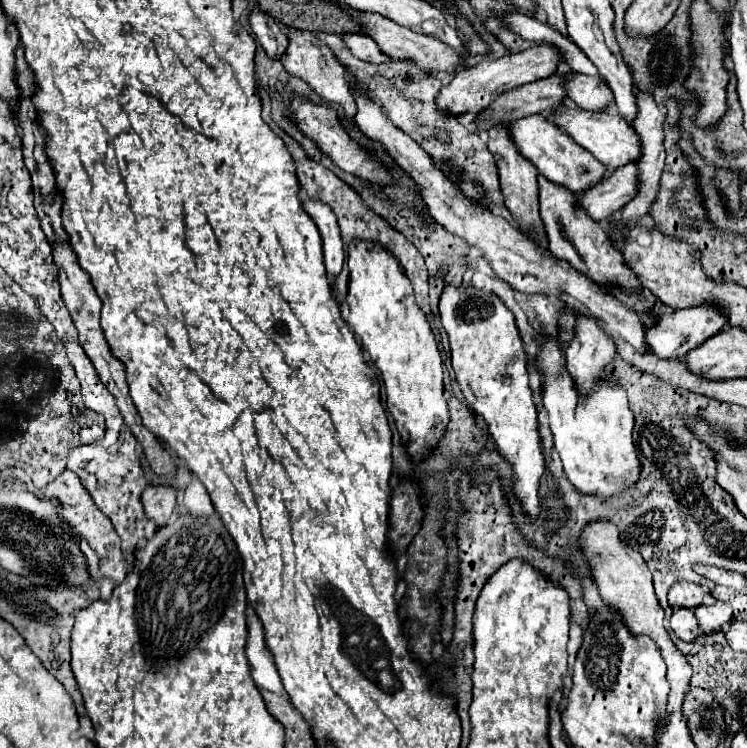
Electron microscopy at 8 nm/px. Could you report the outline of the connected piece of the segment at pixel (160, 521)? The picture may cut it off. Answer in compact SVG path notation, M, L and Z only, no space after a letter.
M151 486L141 494L147 518L153 518L157 528L167 524L175 508L175 490L171 486Z

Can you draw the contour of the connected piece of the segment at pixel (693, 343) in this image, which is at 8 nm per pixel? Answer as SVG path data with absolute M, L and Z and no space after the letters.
M699 304L683 310L673 310L669 314L661 314L657 324L651 324L647 328L647 344L651 352L657 352L661 358L675 358L675 356L685 356L687 352L699 348L705 340L711 336L719 334L723 326L727 324L727 316L721 312L719 306L715 304Z

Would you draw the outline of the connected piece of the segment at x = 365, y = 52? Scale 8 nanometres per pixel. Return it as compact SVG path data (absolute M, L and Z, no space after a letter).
M343 36L343 40L347 42L351 54L357 56L359 60L365 60L371 64L389 62L389 56L385 52L381 52L379 46L375 44L375 40L371 40L369 36Z

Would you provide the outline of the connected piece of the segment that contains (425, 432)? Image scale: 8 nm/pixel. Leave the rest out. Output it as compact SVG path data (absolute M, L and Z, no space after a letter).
M353 240L347 250L349 268L349 328L361 338L363 350L381 370L387 408L395 418L397 430L405 440L407 454L425 456L437 444L449 422L447 402L443 398L441 354L433 330L415 302L409 278L403 274L399 260L381 244Z

